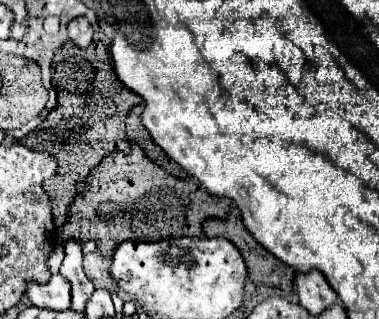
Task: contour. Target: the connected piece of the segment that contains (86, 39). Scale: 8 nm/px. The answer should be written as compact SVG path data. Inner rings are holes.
M76 17L68 23L68 33L70 33L70 39L80 47L80 49L86 49L90 43L92 43L92 27L88 23L86 17Z

